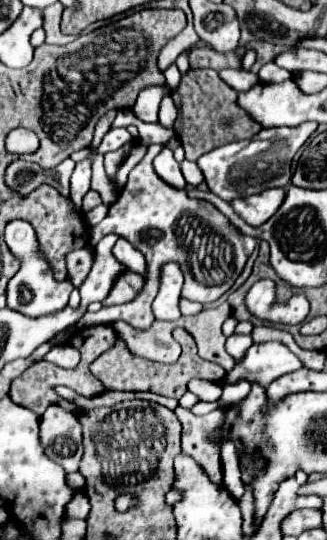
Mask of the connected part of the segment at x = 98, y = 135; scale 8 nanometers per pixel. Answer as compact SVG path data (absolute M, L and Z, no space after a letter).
M109 111L107 115L103 115L101 119L99 119L99 123L97 123L97 127L94 130L94 136L90 145L91 149L96 149L102 141L103 135L111 129L111 123L113 123L113 119L115 119L115 111Z

